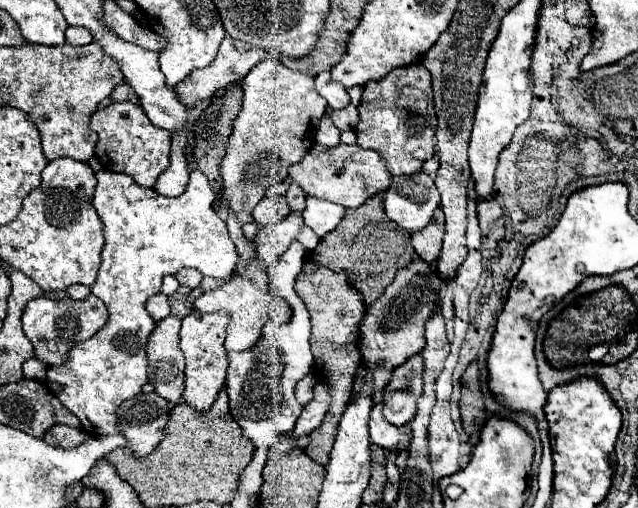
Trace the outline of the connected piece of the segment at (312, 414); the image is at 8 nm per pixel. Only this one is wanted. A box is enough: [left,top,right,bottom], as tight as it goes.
[292,382,330,438]

